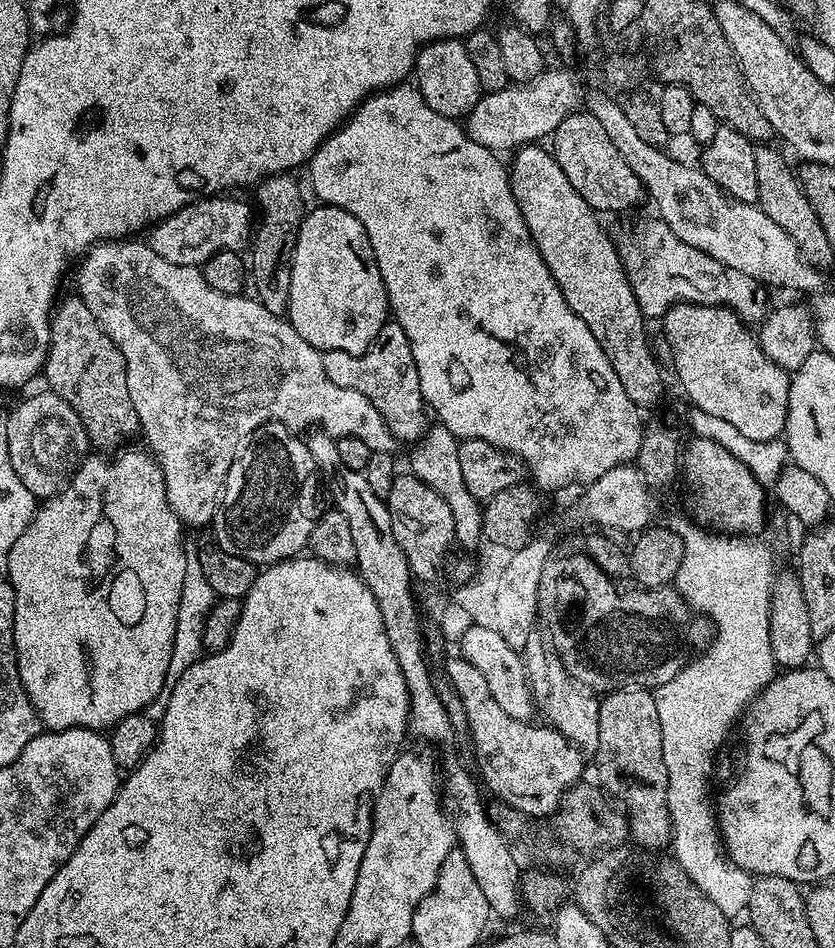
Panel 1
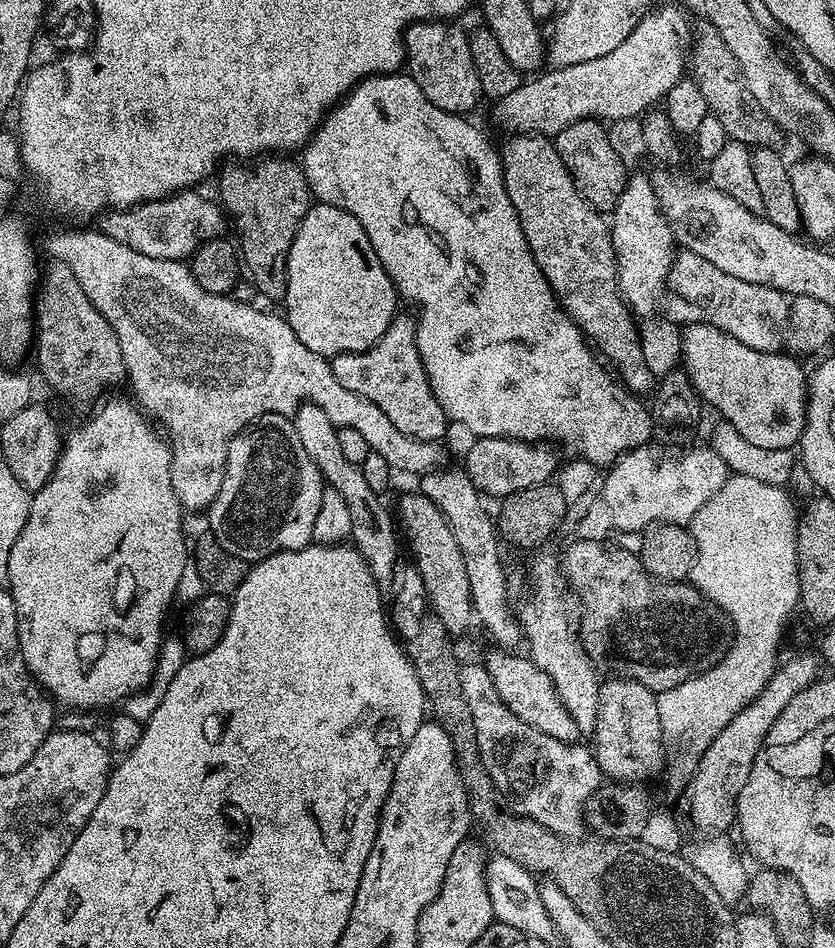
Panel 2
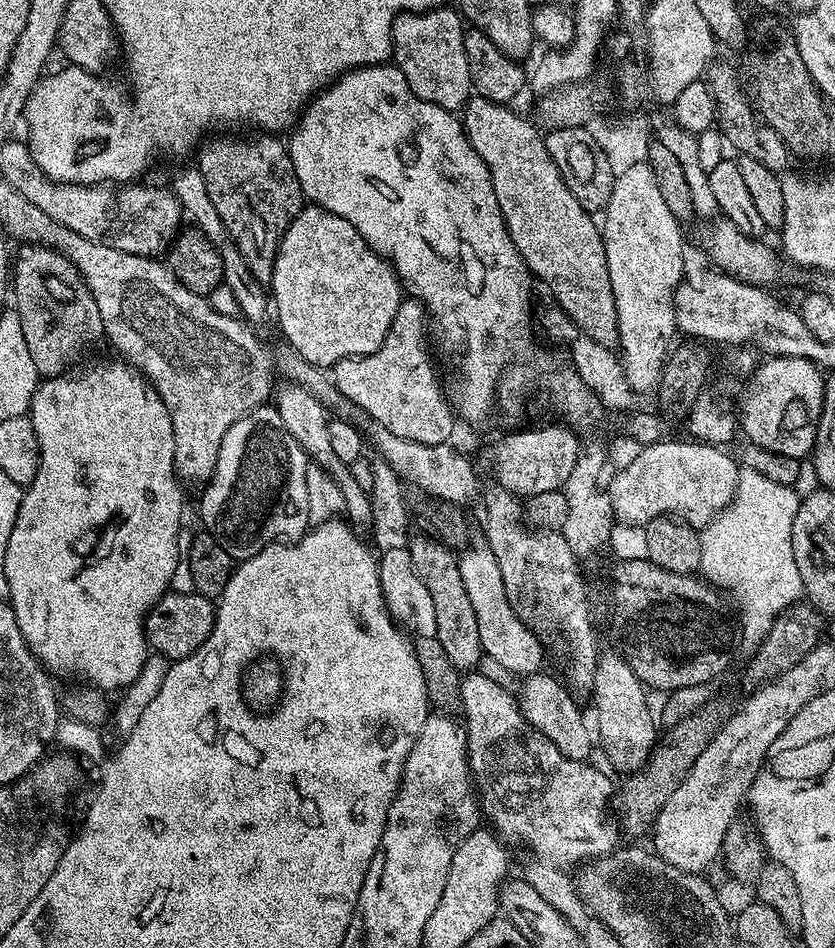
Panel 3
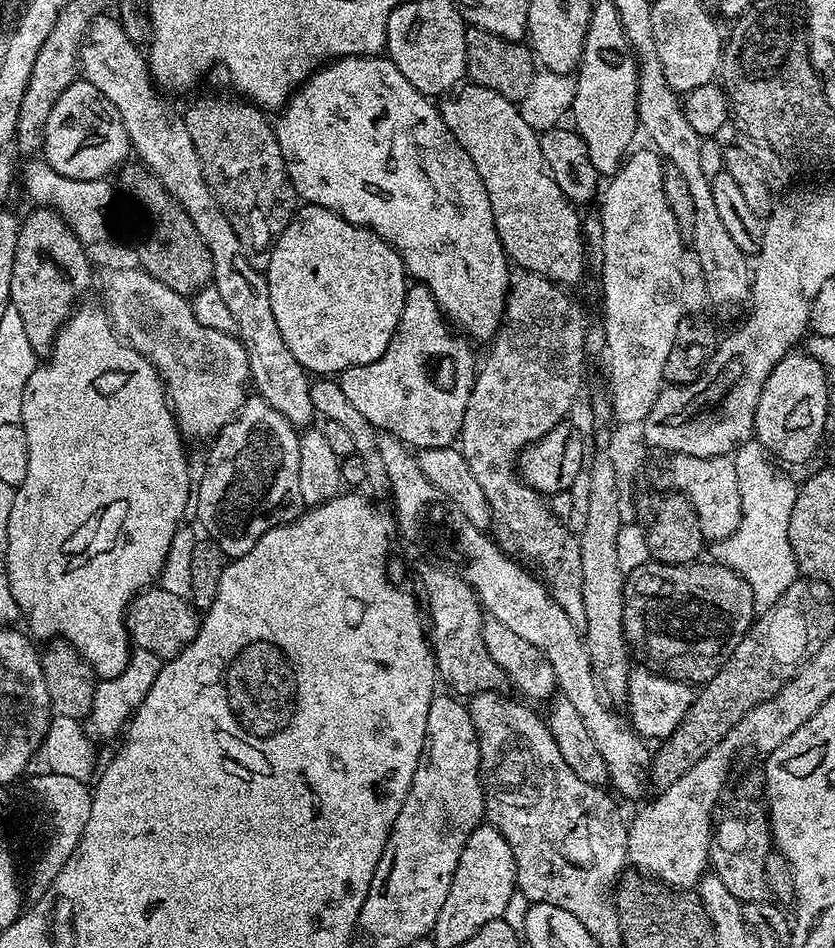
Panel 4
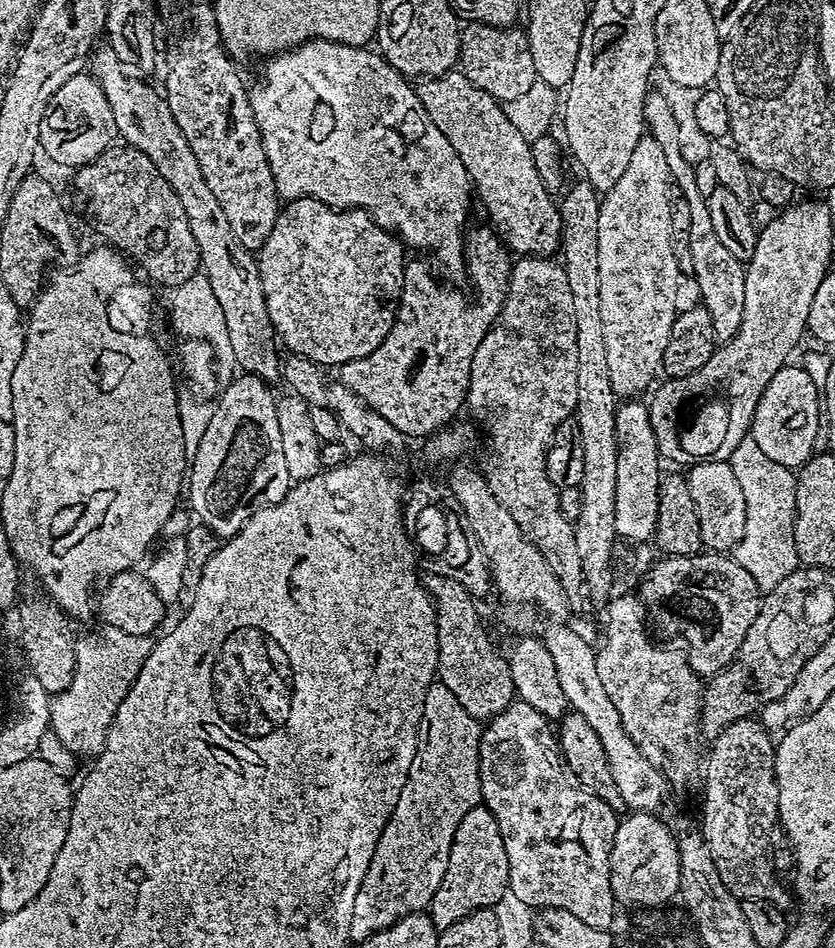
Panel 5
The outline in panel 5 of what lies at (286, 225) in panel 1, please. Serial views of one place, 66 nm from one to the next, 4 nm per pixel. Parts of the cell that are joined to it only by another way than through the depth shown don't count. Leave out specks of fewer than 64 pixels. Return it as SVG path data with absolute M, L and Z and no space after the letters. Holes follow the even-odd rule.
M211 3L178 9L168 24L168 32L172 35L172 45L168 48L168 77L164 80L162 92L170 106L170 114L174 114L178 130L186 134L190 150L194 150L194 158L198 158L202 178L206 178L206 186L210 186L214 198L218 198L218 206L222 206L226 213L238 242L242 242L248 252L259 253L281 219L282 201L266 156L260 127L254 118L249 89L244 89L244 80L236 69L237 61L228 55L221 41L216 12Z

